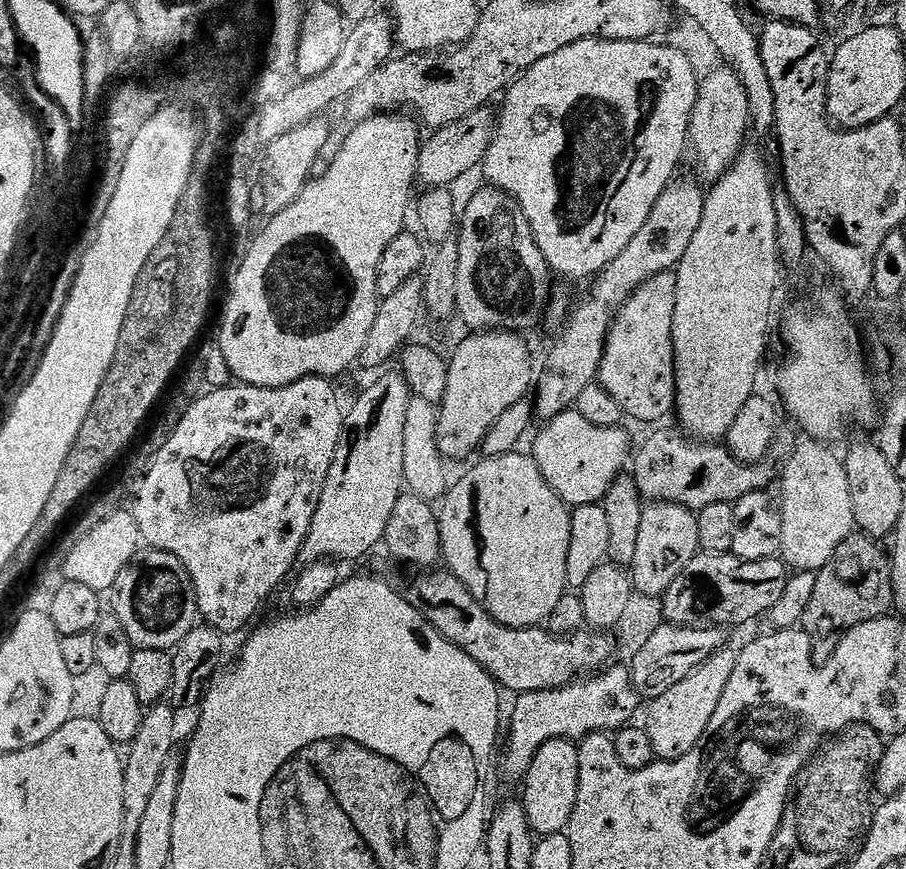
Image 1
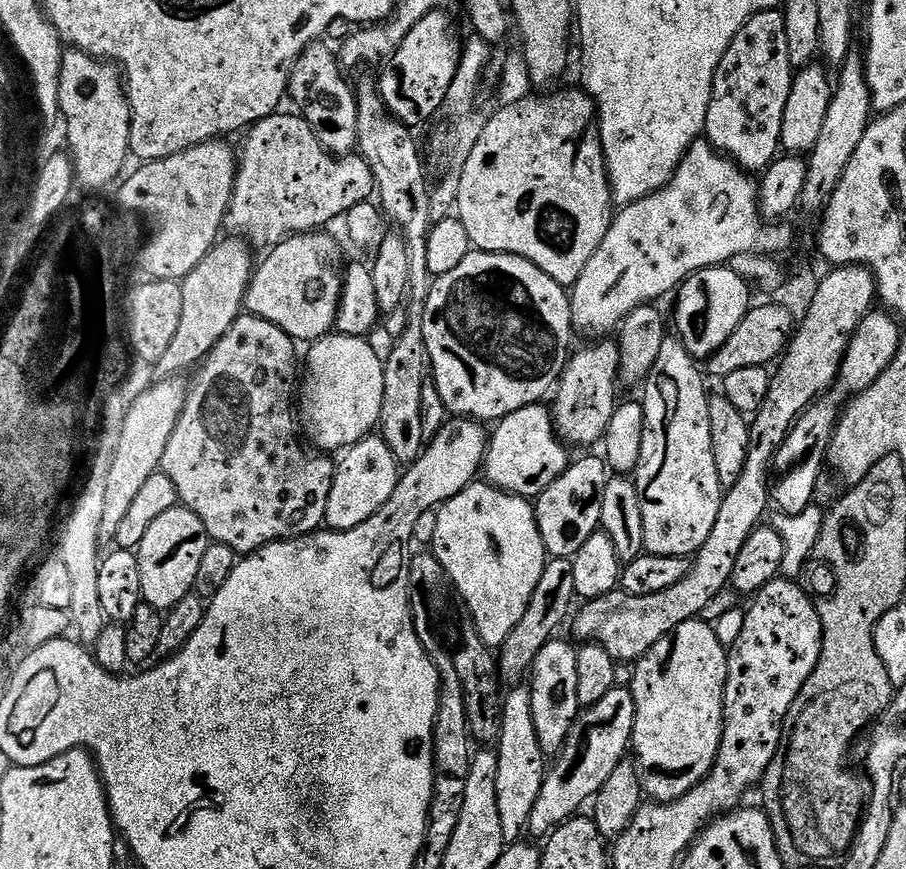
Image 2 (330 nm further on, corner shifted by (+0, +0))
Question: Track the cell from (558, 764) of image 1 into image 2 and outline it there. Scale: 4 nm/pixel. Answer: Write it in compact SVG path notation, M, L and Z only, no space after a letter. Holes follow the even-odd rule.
M553 638L538 650L530 669L530 687L532 689L532 705L534 706L534 727L538 729L538 742L542 746L545 757L555 758L576 717L580 715L582 706L578 702L578 658L576 648L568 645L561 638Z

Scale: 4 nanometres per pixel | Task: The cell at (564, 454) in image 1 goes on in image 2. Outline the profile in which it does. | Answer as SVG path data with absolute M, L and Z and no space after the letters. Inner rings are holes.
M543 403L531 404L522 410L514 410L514 414L499 421L493 428L496 429L491 429L488 450L484 453L482 476L495 488L500 488L504 492L512 492L516 496L535 498L542 494L542 490L546 490L546 486L550 486L550 482L554 482L554 478L558 478L568 469L569 449L557 436L556 428L552 425L552 413Z

